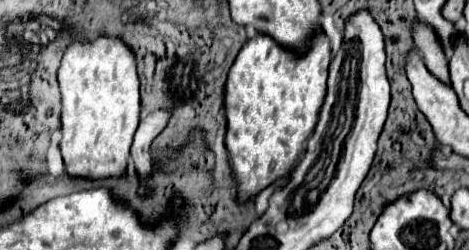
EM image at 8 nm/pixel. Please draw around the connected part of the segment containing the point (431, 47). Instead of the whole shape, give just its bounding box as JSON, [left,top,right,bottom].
[414,21,450,83]

